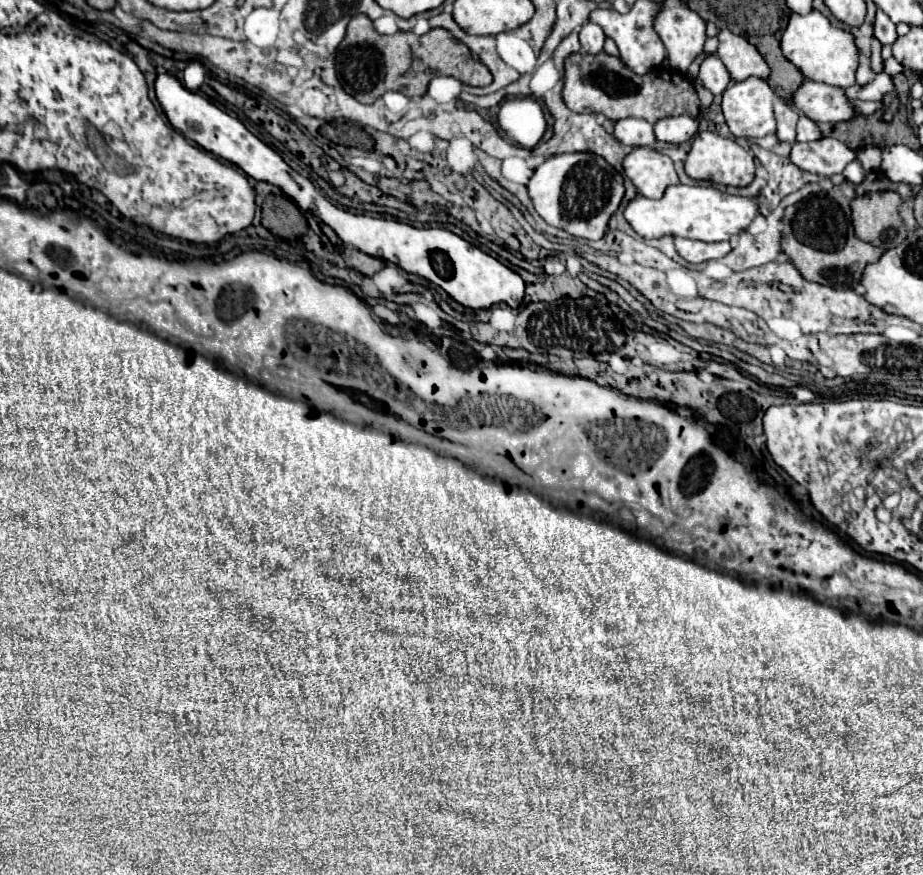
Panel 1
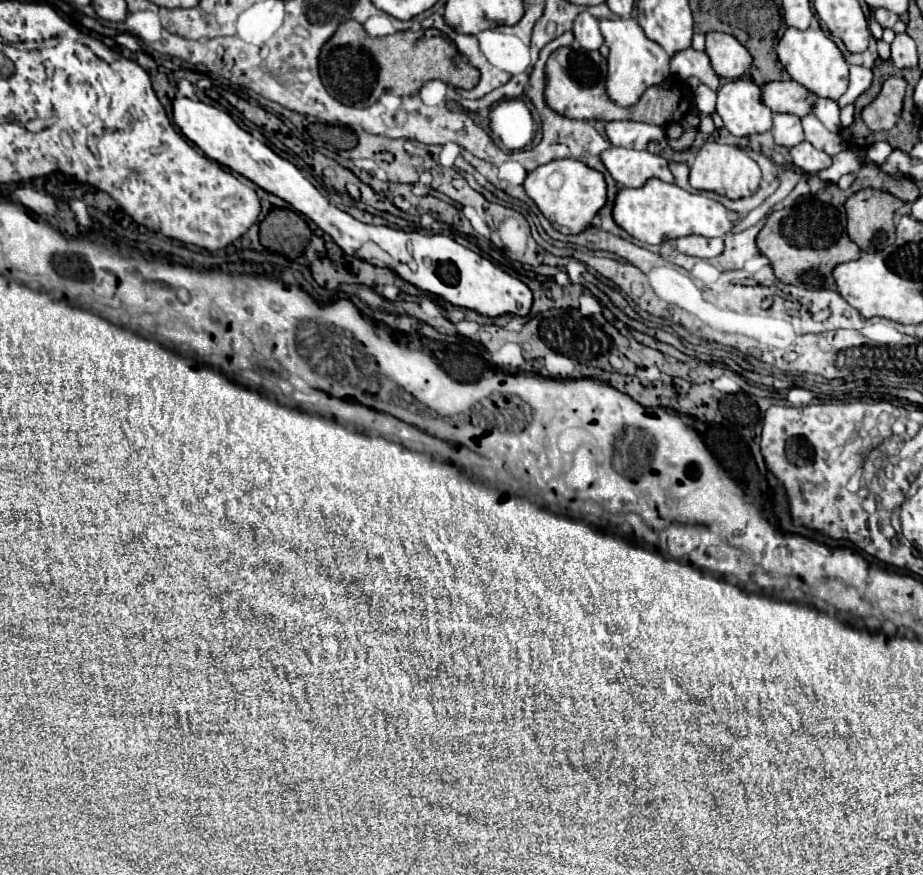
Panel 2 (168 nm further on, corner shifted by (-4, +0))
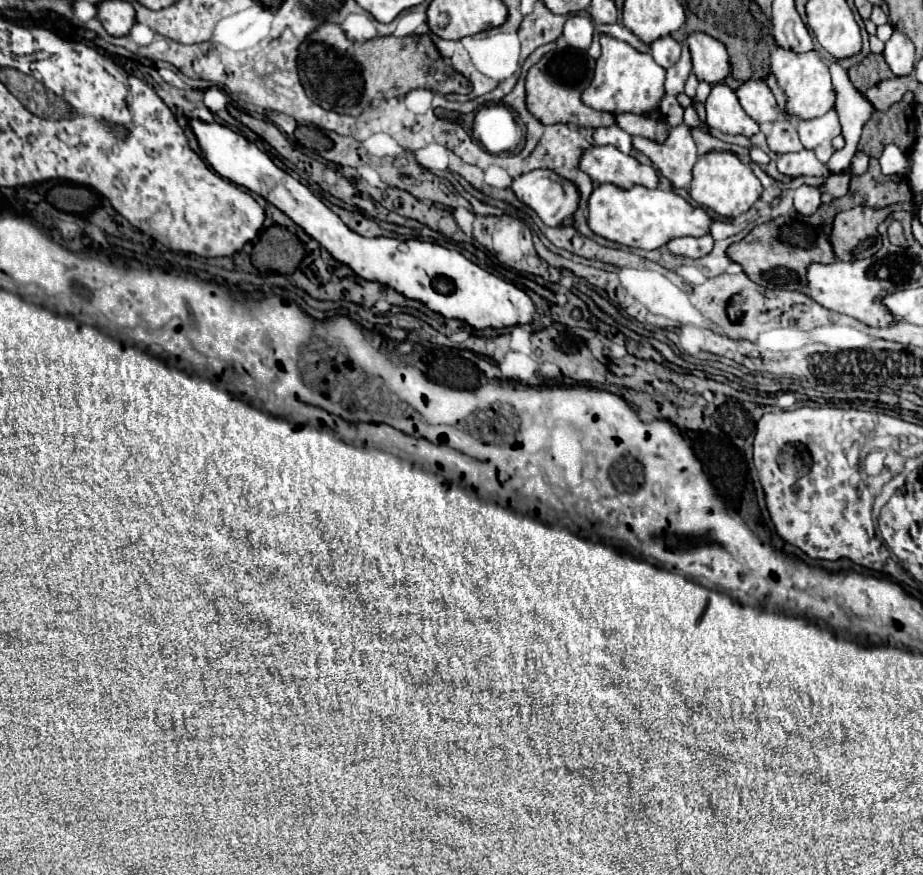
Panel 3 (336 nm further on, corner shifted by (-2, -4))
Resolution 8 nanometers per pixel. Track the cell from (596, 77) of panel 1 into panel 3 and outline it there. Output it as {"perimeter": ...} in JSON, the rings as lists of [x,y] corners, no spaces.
{"perimeter":[[[565,48],[545,54],[535,66],[529,68],[525,78],[525,102],[527,110],[543,124],[575,124],[581,128],[599,128],[599,126],[613,126],[615,116],[609,112],[599,112],[589,106],[583,106],[581,92],[593,80],[595,60],[585,50]]]}

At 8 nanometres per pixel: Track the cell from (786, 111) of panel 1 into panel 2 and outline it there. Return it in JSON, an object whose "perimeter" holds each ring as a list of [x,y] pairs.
{"perimeter":[[[775,114],[771,132],[775,136],[775,142],[781,146],[787,146],[787,148],[803,142],[801,120],[793,114]]]}

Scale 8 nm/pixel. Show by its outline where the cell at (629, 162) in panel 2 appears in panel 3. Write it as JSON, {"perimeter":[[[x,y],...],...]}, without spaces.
{"perimeter":[[[591,146],[583,152],[579,168],[595,182],[613,182],[621,188],[641,184],[645,188],[657,188],[659,178],[651,166],[639,164],[635,158],[621,154],[611,146]]]}

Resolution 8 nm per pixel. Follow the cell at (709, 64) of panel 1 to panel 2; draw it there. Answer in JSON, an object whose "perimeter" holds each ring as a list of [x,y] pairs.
{"perimeter":[[[693,48],[683,50],[671,58],[671,72],[675,76],[681,76],[681,80],[695,76],[701,80],[701,84],[709,86],[711,90],[717,90],[721,86],[721,78],[717,76],[717,72],[713,72],[713,66],[709,64],[709,56]]]}

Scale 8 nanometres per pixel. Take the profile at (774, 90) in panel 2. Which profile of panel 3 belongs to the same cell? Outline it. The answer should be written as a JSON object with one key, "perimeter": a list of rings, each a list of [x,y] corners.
{"perimeter":[[[747,80],[735,90],[735,94],[737,94],[743,110],[757,124],[773,122],[781,114],[781,110],[777,108],[775,96],[771,94],[771,90],[767,88],[767,84],[763,80]]]}

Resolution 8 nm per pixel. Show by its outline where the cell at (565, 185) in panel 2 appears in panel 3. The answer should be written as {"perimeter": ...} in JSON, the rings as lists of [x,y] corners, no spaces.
{"perimeter":[[[533,170],[533,172],[527,172],[527,174],[521,174],[519,178],[513,180],[511,184],[511,190],[513,194],[525,204],[529,206],[531,210],[537,212],[537,216],[547,224],[547,226],[559,226],[563,224],[565,218],[571,218],[573,212],[577,210],[577,204],[579,204],[579,192],[577,188],[559,178],[555,172],[551,170]]]}

